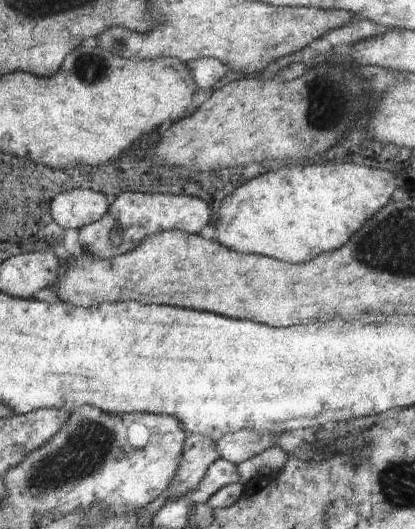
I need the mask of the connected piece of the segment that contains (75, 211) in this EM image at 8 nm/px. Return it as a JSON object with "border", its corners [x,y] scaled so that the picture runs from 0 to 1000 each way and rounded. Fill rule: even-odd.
{"border":[[[176,357],[137,369],[123,380],[123,410],[147,429],[193,435],[239,418],[258,401],[258,372],[246,365]]]}

